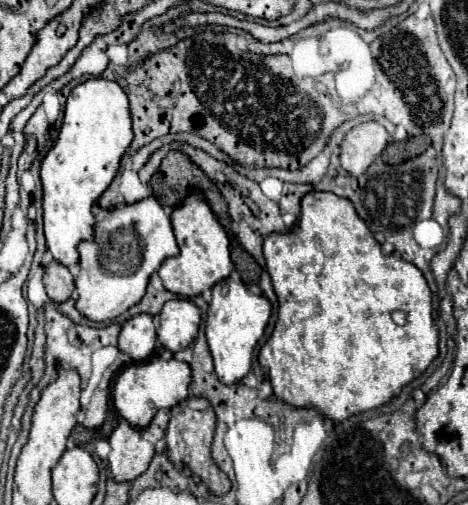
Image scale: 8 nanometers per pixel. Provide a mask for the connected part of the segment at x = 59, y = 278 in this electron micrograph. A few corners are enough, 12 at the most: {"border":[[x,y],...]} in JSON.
{"border":[[58,262],[44,266],[44,286],[56,304],[74,292],[74,276]]}

